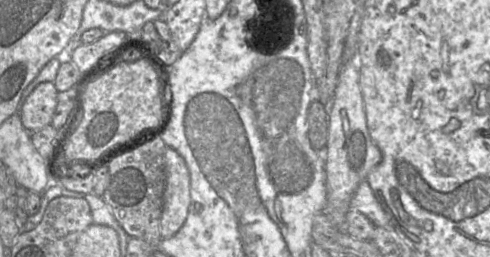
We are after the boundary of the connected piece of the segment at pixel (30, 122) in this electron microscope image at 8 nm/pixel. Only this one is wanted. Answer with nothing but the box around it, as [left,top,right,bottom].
[18,82,58,132]

